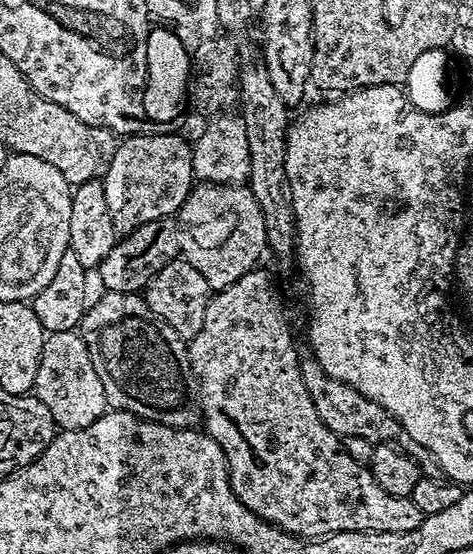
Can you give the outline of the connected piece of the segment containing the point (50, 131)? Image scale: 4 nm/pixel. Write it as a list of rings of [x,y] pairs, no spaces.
[[[44,99],[36,102],[35,112],[39,115],[39,137],[27,137],[27,155],[51,163],[70,187],[104,178],[119,144],[110,129],[91,127],[83,123],[83,119],[75,119],[75,115],[63,107]]]

